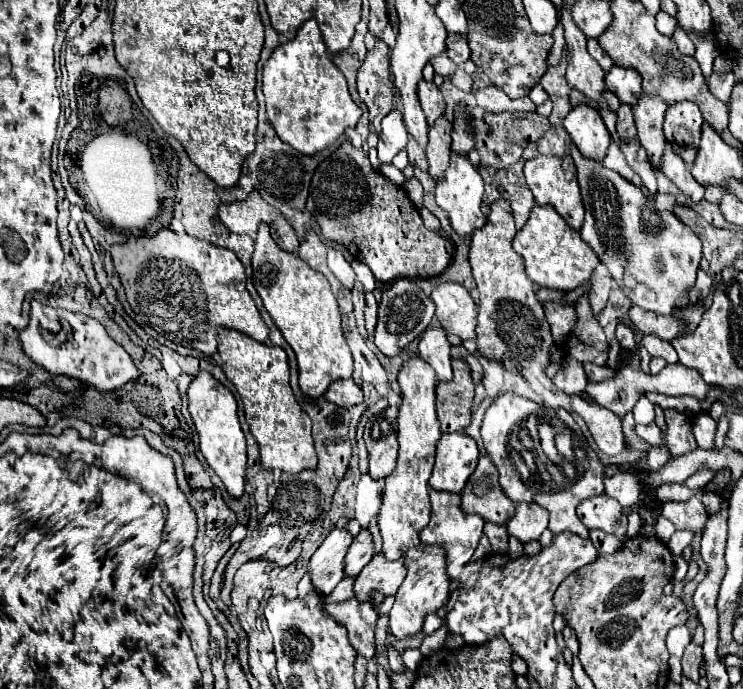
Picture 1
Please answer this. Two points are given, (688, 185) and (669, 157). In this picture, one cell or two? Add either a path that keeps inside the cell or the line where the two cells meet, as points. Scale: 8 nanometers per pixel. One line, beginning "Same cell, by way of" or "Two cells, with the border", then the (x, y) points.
Same cell, by way of (681, 173)

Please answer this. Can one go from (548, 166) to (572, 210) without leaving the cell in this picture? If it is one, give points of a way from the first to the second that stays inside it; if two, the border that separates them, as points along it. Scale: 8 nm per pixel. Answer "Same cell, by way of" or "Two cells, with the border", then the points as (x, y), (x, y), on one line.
Same cell, by way of (557, 185), (570, 198)

